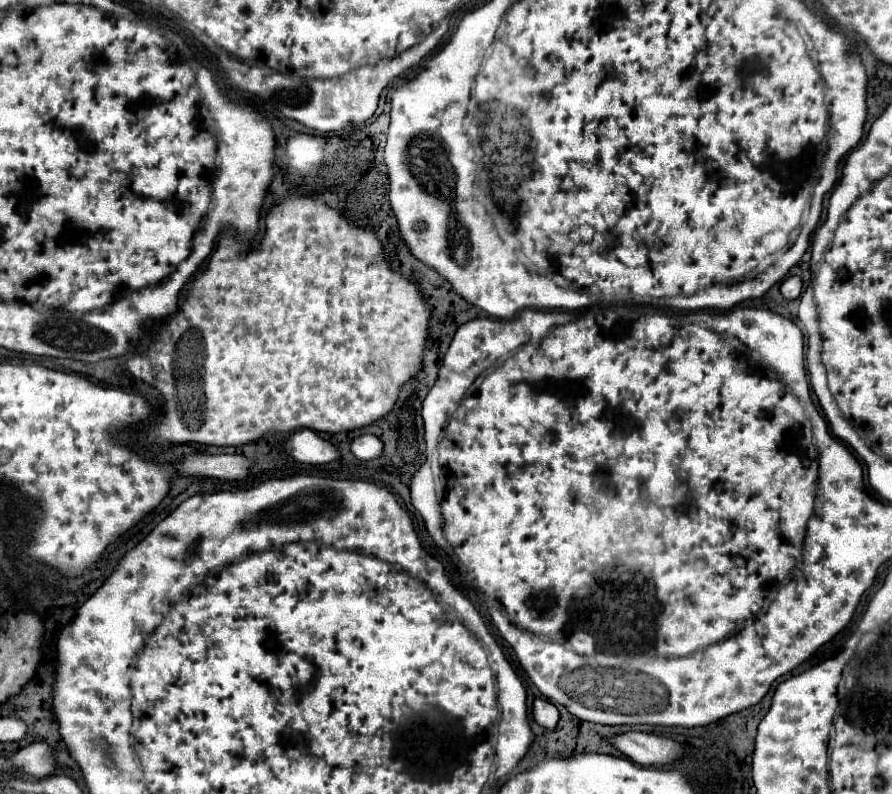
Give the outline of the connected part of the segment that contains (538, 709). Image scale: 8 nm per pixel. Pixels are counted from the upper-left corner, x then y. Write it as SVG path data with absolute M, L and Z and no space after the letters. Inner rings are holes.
M536 699L532 713L534 713L536 723L546 727L546 729L554 729L558 723L558 709L548 699Z

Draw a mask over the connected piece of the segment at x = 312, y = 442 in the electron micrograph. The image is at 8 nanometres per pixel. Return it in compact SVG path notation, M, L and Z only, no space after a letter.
M310 429L294 431L284 441L284 447L286 447L288 455L292 455L300 463L322 465L322 463L330 463L330 461L338 459L338 451L334 449L334 445Z

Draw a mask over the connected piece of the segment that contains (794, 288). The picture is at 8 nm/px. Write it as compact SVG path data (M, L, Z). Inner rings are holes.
M788 277L788 279L784 279L780 291L782 291L782 295L786 299L796 299L802 293L802 279L800 277Z

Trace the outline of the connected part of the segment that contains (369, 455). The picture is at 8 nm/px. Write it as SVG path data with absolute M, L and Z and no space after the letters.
M358 435L350 443L350 451L362 461L376 459L382 453L382 441L376 435Z

